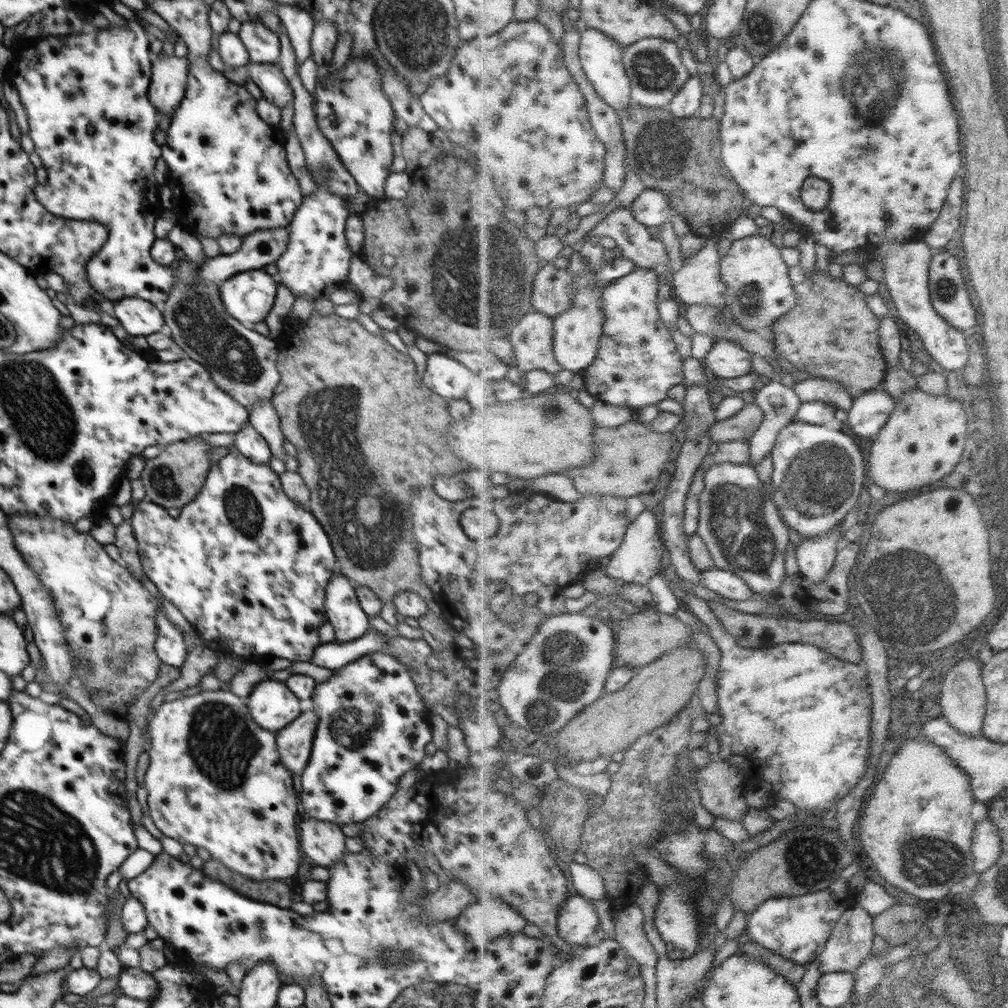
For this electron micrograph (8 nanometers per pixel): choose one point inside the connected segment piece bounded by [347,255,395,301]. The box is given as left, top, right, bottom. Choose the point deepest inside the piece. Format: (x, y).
(370, 286)

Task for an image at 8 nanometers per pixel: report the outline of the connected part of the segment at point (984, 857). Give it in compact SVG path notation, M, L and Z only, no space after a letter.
M988 818L978 822L977 838L974 839L972 856L974 856L974 873L983 873L1002 852L1002 838L994 822Z

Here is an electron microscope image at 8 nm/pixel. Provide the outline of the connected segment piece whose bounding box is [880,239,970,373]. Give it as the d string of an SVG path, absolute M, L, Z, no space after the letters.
M906 239L904 241L888 241L882 243L880 252L884 256L884 272L886 275L885 282L891 292L893 301L897 305L899 317L906 322L918 335L921 337L923 349L927 353L933 367L948 373L950 370L957 371L959 368L964 368L969 359L969 348L965 337L960 329L954 328L937 309L933 307L933 301L929 293L929 272L930 260L933 258L933 251L929 244L926 244L922 239Z

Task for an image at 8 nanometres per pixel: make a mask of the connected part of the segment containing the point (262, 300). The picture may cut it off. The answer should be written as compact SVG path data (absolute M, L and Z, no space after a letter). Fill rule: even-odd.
M264 269L250 270L235 274L219 286L219 296L223 308L240 324L253 328L258 322L265 322L277 296L278 282Z

